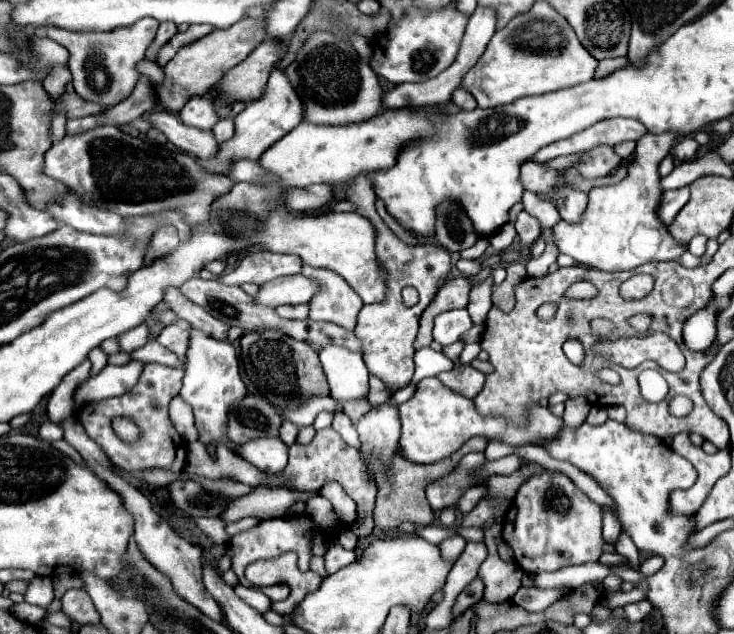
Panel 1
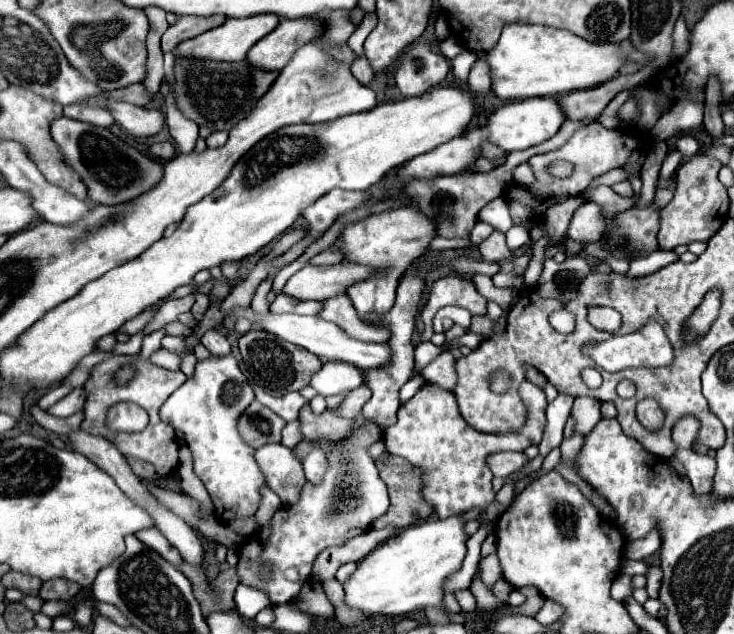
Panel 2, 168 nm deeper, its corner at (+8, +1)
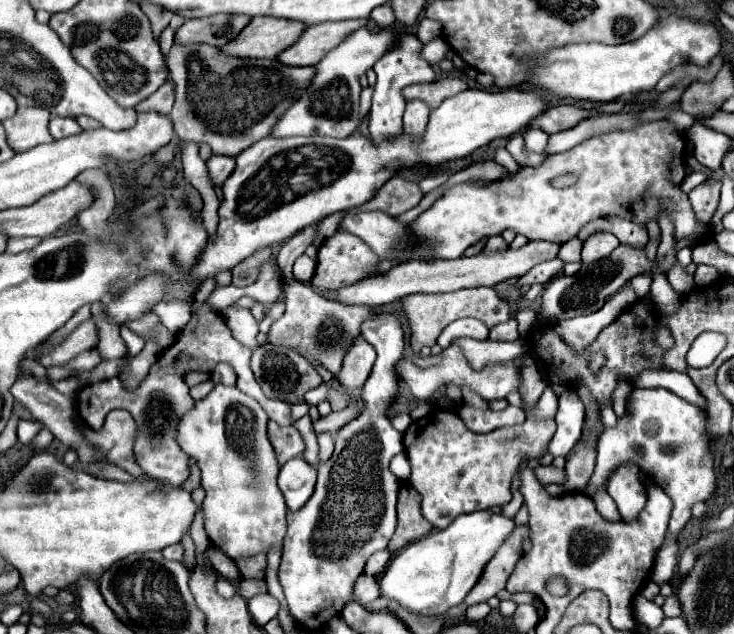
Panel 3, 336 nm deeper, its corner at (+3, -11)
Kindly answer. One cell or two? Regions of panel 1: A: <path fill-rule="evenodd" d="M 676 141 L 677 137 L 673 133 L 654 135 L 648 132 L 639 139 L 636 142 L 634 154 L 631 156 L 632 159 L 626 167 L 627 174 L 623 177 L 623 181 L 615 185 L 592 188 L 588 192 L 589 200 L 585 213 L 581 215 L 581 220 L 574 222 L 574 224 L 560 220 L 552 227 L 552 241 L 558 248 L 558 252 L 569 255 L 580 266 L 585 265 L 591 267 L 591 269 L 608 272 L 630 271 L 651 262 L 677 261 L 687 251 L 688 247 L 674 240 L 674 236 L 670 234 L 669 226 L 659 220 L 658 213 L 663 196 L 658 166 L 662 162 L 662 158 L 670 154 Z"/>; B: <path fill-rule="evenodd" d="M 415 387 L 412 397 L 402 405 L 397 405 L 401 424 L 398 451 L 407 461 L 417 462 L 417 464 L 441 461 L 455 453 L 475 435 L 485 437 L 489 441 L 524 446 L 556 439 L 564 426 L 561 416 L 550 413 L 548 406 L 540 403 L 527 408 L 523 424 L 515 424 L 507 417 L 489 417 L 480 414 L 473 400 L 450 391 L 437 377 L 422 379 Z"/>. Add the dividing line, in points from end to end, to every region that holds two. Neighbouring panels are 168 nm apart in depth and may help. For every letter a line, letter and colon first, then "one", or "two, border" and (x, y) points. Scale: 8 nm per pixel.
A: one
B: one

